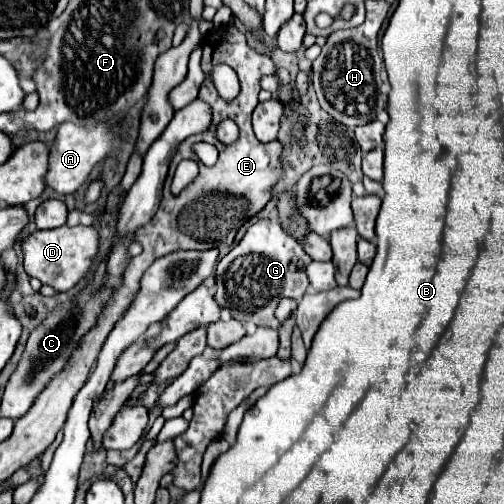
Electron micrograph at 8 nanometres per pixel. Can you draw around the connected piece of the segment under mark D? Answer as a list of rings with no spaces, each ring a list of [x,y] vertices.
[[[61,226],[53,230],[35,230],[33,234],[21,240],[21,248],[23,248],[23,266],[29,276],[41,280],[41,284],[55,288],[57,292],[67,292],[89,270],[99,248],[99,234],[93,226],[75,226],[75,228]]]

